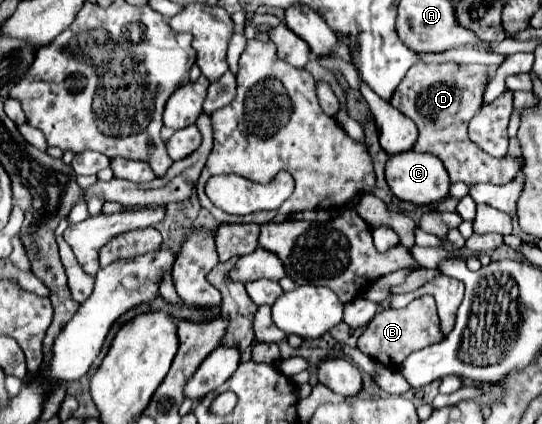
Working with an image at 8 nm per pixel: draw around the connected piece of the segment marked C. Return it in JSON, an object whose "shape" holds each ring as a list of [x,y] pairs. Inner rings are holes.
{"shape":[[[411,149],[409,153],[397,153],[397,157],[389,157],[385,165],[385,177],[395,197],[399,197],[401,201],[411,201],[415,205],[437,203],[449,193],[449,177],[445,173],[445,167],[431,153],[417,153]]]}

